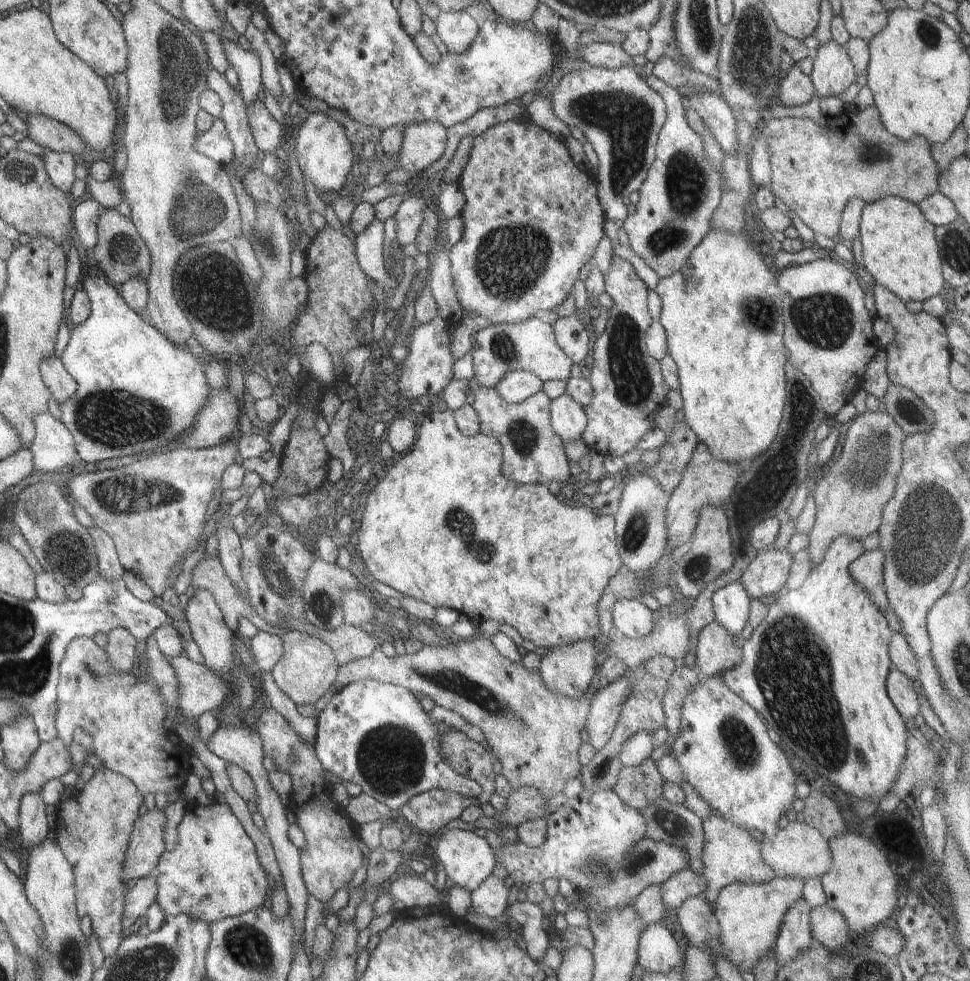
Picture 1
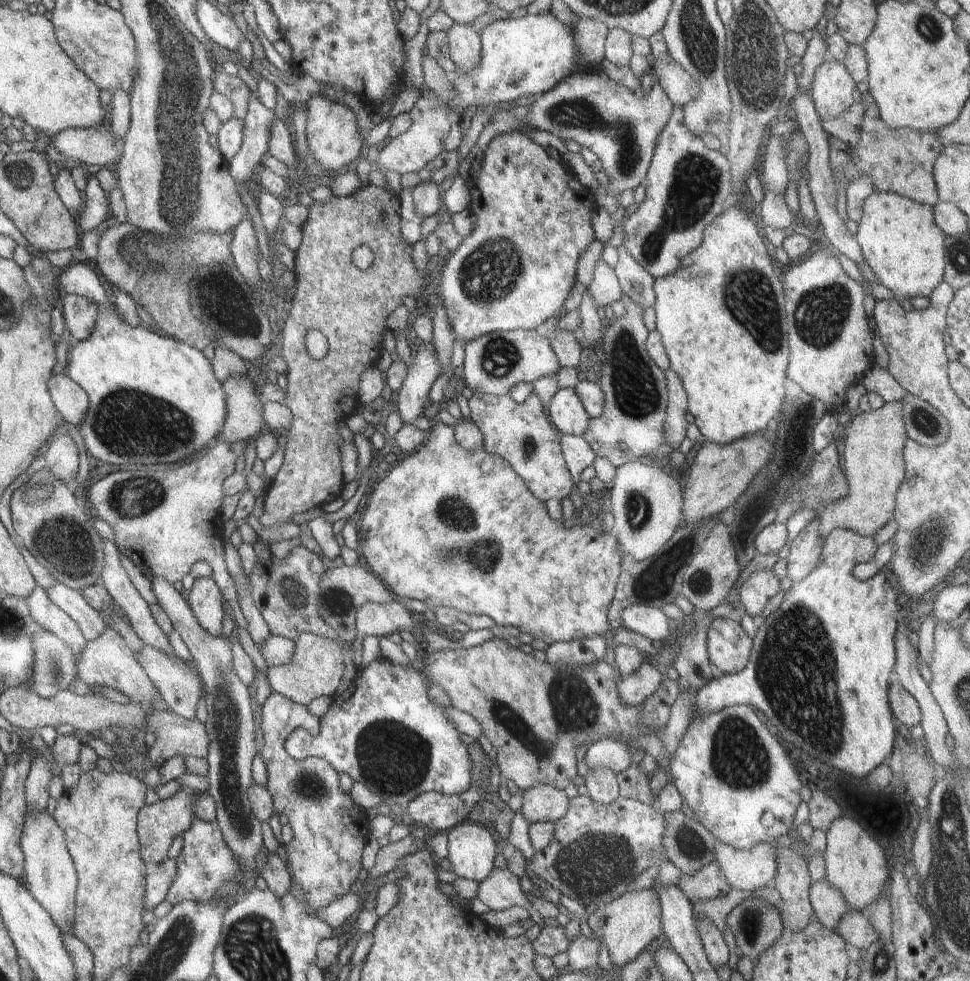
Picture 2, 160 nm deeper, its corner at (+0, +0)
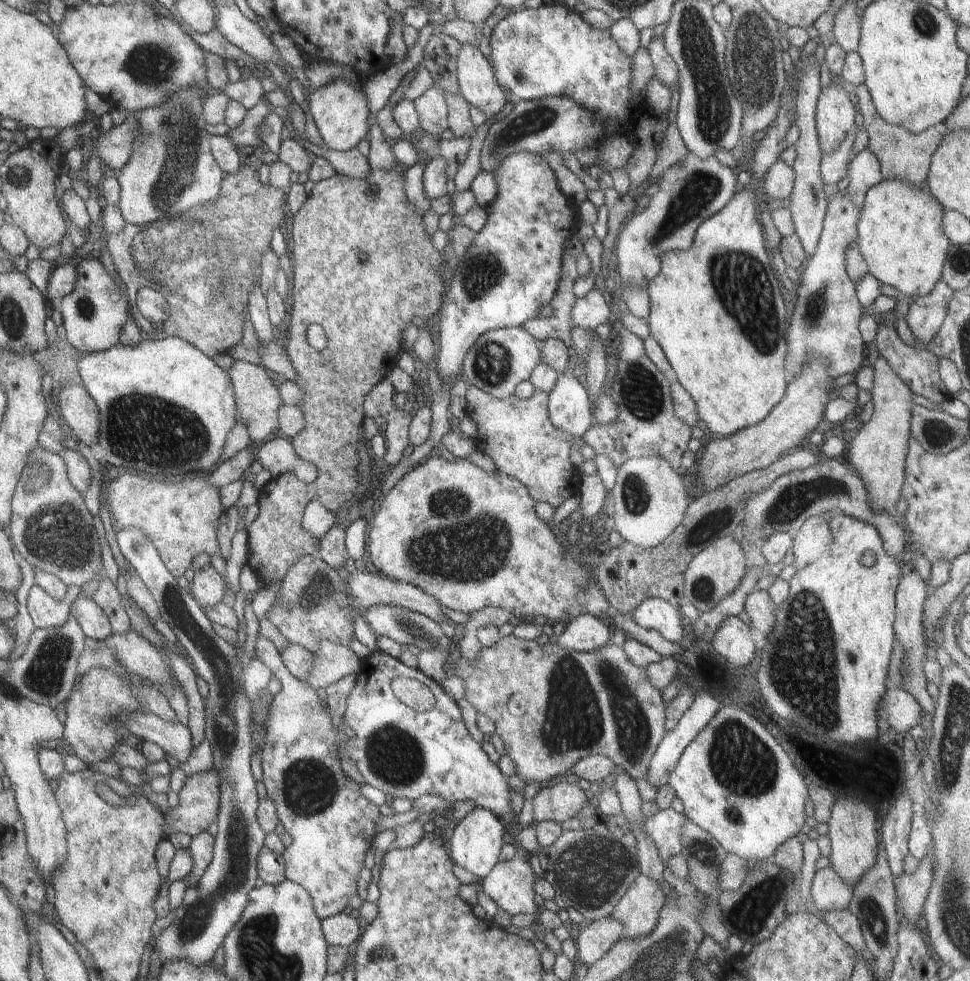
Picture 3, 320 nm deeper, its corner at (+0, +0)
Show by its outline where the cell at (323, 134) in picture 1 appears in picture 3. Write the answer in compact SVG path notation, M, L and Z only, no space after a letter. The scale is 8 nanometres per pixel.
M338 79L317 88L308 97L310 113L322 137L324 147L333 151L347 151L356 147L368 134L372 125L372 114L367 94L360 87L353 87L351 82Z

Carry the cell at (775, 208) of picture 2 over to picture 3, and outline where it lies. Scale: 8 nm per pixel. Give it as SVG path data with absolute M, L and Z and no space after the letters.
M778 159L765 174L762 180L761 194L771 199L790 198L795 181L793 167Z

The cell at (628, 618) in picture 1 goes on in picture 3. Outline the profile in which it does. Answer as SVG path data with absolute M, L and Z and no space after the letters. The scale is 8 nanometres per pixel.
M660 597L643 600L632 612L634 620L646 630L660 632L670 642L683 642L686 633L682 627L682 614L673 604Z

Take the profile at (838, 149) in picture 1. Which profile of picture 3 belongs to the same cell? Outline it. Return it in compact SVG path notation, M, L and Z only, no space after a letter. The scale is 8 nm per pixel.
M862 83L857 86L853 96L856 109L860 110L864 117L862 127L868 132L869 143L867 147L879 160L881 173L884 179L902 179L910 181L913 185L919 185L927 180L931 167L931 158L934 151L943 139L946 132L942 127L930 127L919 133L913 133L898 125L887 123L875 109L867 86Z

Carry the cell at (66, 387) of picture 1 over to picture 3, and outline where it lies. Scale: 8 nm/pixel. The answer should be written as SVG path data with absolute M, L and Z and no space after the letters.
M74 385L61 388L56 408L60 409L60 416L77 440L88 448L99 444L99 408L85 387Z

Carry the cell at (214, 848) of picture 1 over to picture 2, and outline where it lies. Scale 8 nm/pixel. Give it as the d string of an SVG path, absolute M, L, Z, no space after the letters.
M195 818L192 826L182 835L183 849L176 858L177 873L172 886L165 898L172 906L184 901L206 902L215 901L215 894L219 893L222 881L232 881L242 885L245 890L255 886L258 871L244 869L226 846L220 827L216 820L212 823Z

